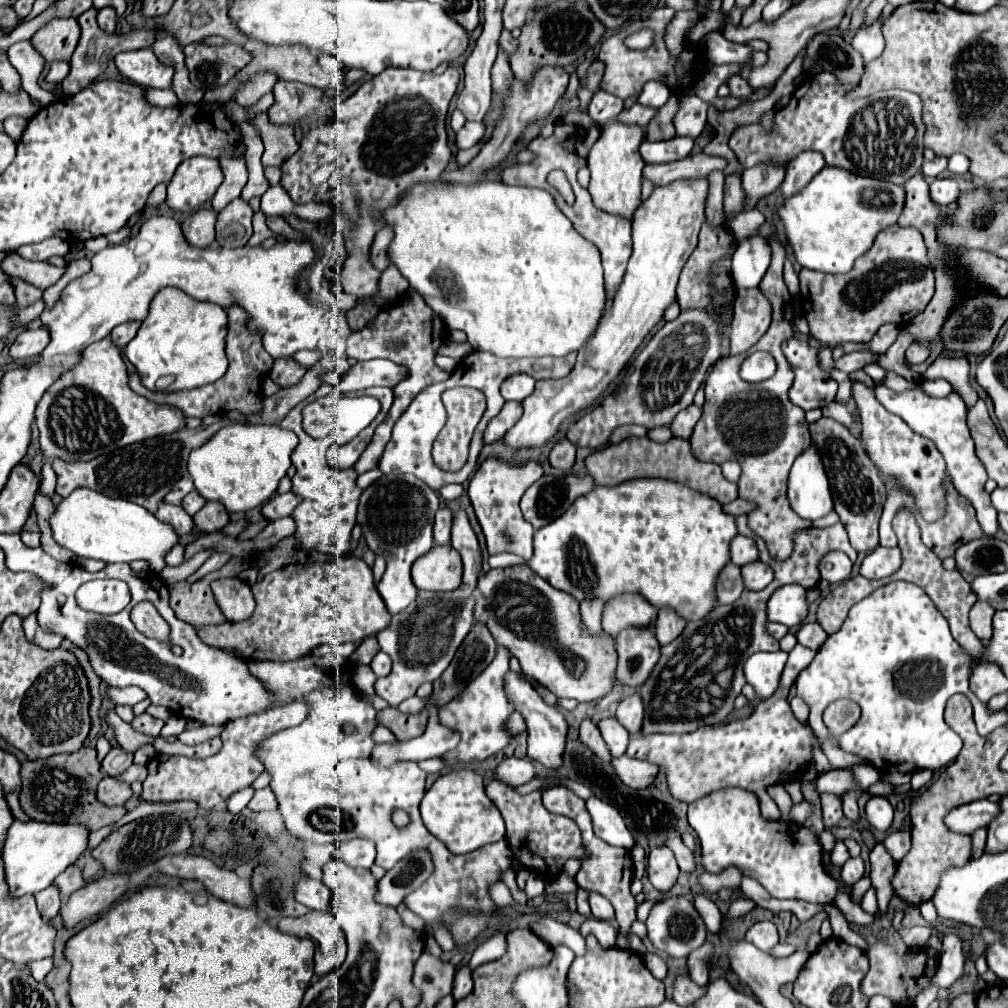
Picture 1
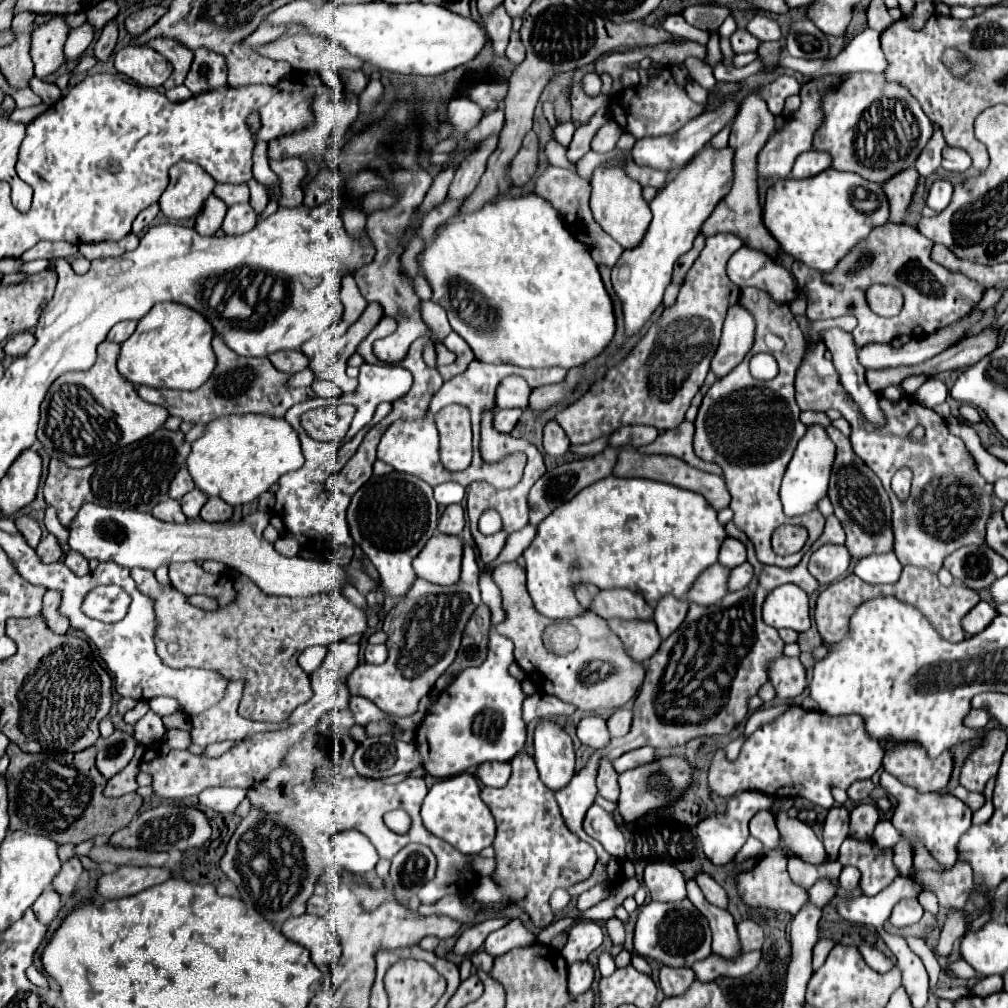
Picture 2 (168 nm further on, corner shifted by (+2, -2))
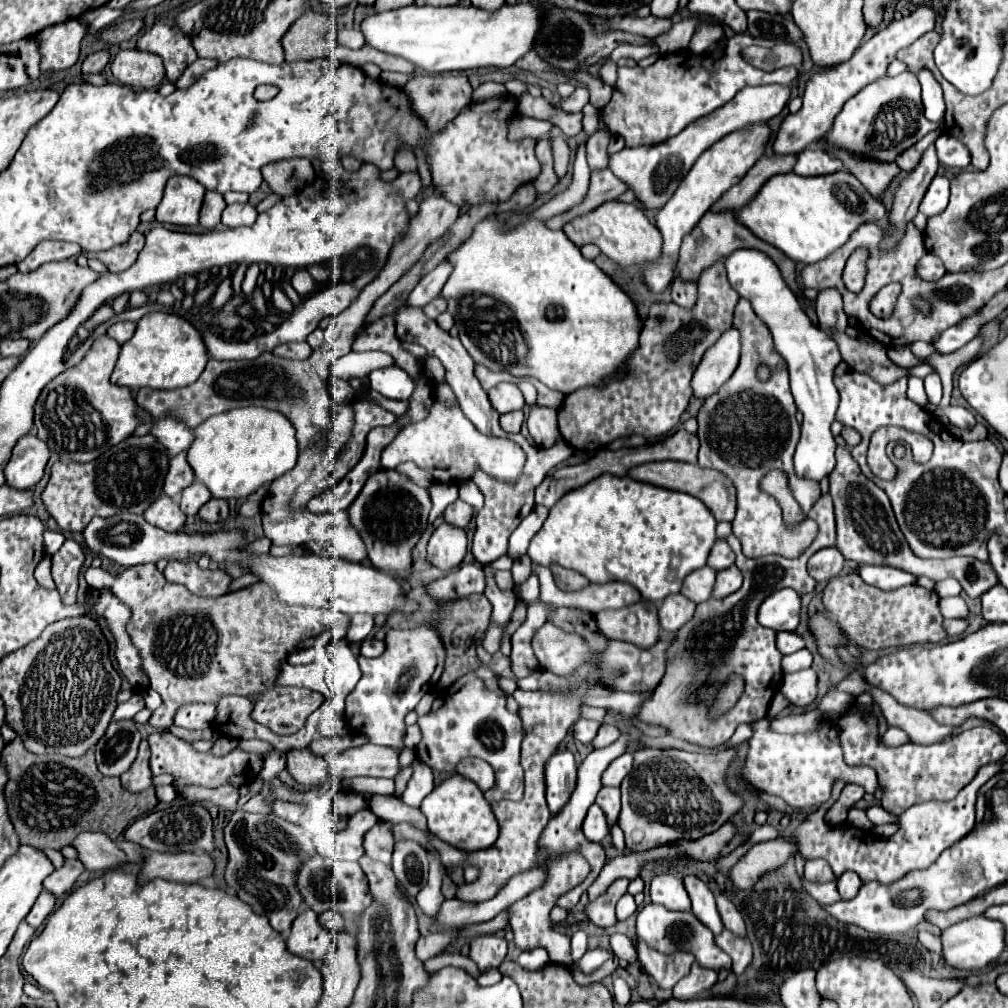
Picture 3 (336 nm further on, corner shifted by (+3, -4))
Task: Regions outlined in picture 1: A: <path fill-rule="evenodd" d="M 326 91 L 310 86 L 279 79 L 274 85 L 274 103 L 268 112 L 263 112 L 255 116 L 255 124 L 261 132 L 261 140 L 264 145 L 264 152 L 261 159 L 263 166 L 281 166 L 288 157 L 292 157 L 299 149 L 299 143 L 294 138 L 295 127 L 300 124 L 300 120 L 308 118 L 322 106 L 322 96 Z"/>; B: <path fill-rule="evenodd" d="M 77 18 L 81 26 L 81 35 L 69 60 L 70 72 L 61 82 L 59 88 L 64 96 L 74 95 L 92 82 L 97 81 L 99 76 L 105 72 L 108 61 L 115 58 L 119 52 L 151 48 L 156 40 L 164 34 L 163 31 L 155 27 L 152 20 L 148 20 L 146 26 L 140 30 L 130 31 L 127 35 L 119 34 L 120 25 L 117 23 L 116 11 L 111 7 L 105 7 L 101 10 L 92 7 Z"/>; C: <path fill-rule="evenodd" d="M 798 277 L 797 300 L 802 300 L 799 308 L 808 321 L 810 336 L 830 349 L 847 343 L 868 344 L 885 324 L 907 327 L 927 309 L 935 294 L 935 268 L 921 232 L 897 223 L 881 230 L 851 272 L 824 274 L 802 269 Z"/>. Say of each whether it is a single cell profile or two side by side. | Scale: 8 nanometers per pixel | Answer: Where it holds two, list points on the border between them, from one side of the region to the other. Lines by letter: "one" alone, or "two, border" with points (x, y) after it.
A: two, border (268, 112), (268, 120), (271, 123), (289, 124), (294, 127)
B: two, border (98, 10), (96, 15), (97, 23), (107, 33), (118, 33)
C: one

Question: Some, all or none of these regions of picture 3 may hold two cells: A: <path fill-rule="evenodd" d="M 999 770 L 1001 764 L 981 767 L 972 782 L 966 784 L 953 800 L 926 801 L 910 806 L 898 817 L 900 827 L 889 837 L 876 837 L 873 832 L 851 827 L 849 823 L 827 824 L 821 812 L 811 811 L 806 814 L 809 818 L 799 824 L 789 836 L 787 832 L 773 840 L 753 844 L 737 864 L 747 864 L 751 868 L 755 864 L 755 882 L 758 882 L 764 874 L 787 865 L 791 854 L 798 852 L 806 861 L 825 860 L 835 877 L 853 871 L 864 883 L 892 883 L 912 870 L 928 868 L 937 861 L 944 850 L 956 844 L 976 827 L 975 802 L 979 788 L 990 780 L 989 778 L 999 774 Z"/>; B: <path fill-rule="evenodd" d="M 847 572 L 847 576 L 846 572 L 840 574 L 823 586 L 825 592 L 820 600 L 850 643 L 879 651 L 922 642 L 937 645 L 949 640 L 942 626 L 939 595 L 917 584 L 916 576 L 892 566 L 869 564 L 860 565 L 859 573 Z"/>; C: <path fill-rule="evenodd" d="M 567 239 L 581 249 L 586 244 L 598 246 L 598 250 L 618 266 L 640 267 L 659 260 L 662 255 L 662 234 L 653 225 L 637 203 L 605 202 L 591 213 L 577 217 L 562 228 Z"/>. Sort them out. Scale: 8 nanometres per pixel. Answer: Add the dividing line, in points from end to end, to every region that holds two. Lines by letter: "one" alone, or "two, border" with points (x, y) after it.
A: one
B: two, border (858, 573), (866, 583), (885, 591), (896, 589), (902, 585), (916, 583)
C: one

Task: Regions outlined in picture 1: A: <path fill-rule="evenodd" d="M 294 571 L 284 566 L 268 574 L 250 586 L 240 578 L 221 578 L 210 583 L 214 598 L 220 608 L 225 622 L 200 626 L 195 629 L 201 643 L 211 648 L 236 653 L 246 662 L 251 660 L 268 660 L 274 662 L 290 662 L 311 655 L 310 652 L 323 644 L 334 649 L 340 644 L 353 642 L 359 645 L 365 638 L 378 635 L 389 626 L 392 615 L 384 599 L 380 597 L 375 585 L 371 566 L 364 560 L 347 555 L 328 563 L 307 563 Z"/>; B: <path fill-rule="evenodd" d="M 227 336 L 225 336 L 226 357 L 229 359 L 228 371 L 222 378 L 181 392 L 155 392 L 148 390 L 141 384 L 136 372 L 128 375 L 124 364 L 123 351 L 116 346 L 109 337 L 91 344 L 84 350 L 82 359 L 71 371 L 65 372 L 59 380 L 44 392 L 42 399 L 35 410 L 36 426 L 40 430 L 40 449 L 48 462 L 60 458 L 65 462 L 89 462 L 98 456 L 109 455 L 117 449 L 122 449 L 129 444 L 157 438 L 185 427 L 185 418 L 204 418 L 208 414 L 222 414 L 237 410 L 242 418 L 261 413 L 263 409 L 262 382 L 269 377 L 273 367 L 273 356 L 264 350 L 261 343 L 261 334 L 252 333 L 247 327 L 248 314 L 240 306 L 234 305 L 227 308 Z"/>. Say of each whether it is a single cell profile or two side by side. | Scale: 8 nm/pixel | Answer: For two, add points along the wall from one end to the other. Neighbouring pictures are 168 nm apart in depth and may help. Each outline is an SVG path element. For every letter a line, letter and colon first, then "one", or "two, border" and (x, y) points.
A: two, border (252, 586), (252, 597), (255, 605), (251, 614), (240, 621), (225, 621)
B: two, border (129, 375), (128, 384), (132, 390), (156, 403), (177, 407), (185, 417)

